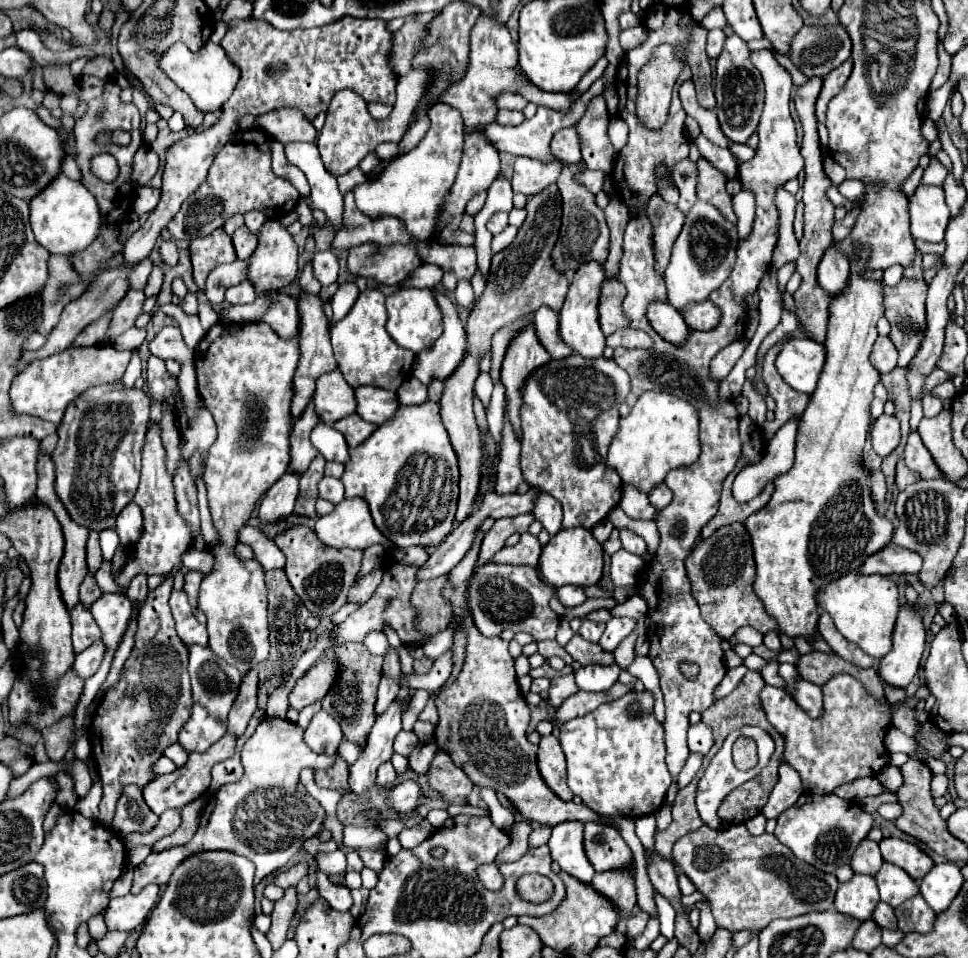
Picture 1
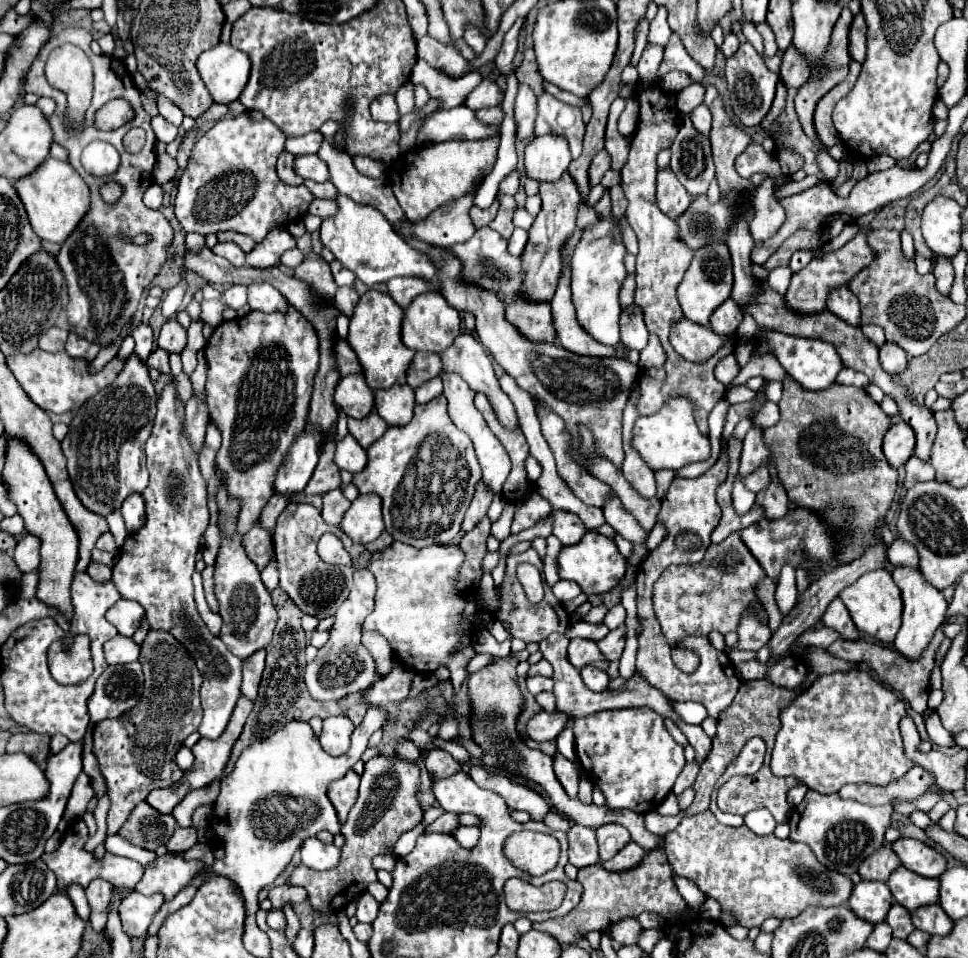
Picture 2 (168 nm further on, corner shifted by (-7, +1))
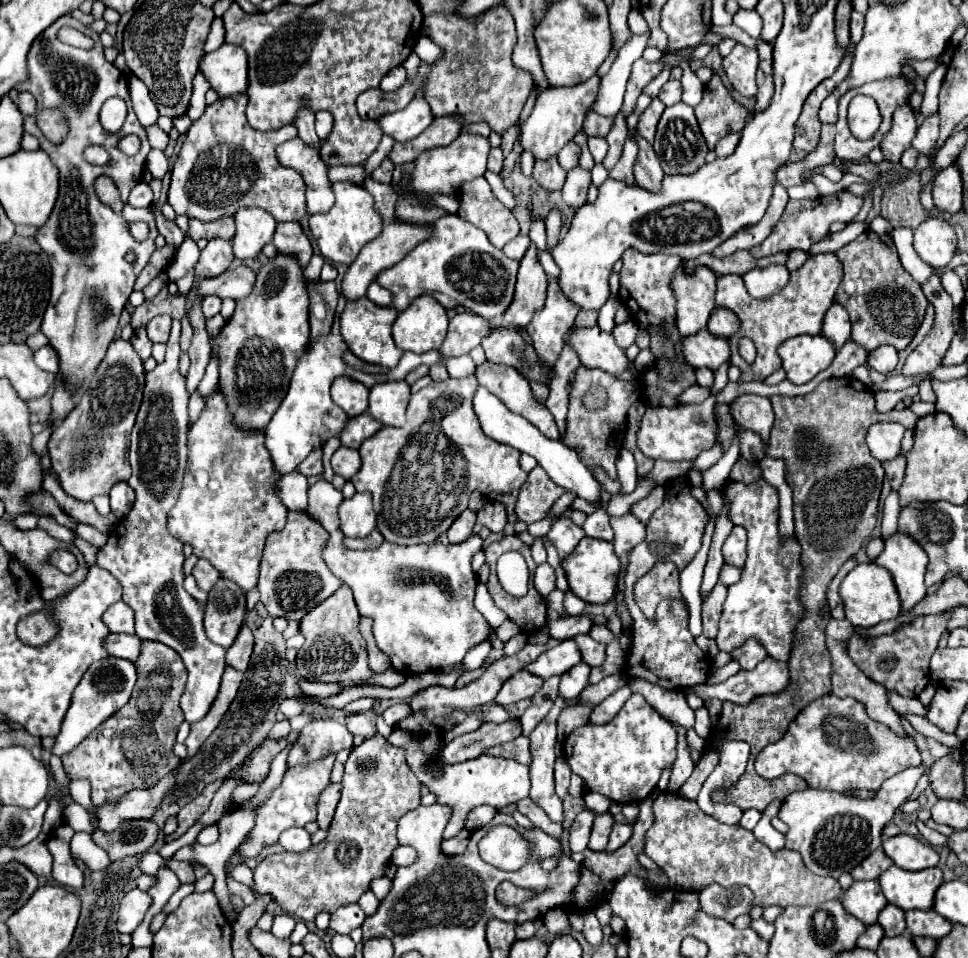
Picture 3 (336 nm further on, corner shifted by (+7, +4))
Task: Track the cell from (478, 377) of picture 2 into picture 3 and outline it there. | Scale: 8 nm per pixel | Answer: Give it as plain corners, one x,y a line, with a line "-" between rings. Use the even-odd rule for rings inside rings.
478,386
476,388
476,394
474,394
474,412
480,420
480,426
484,430
486,436
494,438
496,442
502,442
502,444
508,444
508,446
514,446
516,450
524,452
524,454
530,454
538,460
538,464
546,470
546,474
562,488
566,490
572,490
576,492
576,496
592,502
592,504
598,504
600,502
600,484
594,480
592,472
588,472
588,468
584,468
584,464
580,464
580,458
574,450
568,450
560,440
550,440
546,438
536,426
532,426
526,418
514,414
512,410
506,408
506,404
494,396
486,386

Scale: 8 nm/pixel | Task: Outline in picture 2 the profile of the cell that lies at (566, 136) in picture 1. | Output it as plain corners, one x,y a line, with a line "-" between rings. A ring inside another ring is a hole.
546,89
538,95
538,109
536,109
536,125
534,135
546,133
560,133
568,139
572,157
578,159
582,153
582,139
584,139
584,123
578,107
566,105
550,95

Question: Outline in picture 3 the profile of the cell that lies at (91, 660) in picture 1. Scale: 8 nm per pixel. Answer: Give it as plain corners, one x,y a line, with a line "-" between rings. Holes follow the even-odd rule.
110,634
104,638
104,648
108,652
108,656
116,656
116,658
126,658
126,660
136,660
136,656
140,654
140,638
138,636
130,636
130,634

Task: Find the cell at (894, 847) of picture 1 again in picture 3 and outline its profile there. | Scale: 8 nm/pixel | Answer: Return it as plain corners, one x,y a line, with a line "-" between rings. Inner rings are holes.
908,834
886,838
882,848
892,858
892,862
904,870
926,870
938,866
936,850

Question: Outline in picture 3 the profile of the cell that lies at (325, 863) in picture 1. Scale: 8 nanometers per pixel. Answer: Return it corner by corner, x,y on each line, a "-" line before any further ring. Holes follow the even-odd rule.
288,828
280,834
280,846
286,852
304,852
312,846
312,840
304,828

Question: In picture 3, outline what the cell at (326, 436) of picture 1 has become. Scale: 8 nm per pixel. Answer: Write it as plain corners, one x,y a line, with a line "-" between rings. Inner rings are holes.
340,446
334,454
332,454
332,470
336,474
340,474
342,478
350,480
356,470
360,470
360,456
358,450
348,448
348,446

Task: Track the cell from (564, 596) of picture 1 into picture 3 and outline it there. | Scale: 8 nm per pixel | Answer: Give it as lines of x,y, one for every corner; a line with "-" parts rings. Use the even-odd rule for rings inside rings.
546,562
546,564
540,564
536,568
536,574
534,574
534,586
536,590
546,598
554,588
556,588
556,574
554,574
554,568

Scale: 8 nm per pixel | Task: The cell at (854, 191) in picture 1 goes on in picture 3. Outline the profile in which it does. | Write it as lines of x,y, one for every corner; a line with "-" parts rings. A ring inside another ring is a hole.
802,182
798,186
790,186
788,188
788,196
790,198
810,198
810,200
816,200
820,196
818,188
814,186
814,182

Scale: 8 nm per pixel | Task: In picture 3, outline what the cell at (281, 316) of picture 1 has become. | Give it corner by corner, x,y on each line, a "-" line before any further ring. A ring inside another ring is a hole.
240,266
236,270
226,270
224,274
220,274
216,278
202,280
198,284
198,292
202,296
216,294
220,298
242,300
242,298
246,298
252,292
254,282
256,282
256,274
250,268

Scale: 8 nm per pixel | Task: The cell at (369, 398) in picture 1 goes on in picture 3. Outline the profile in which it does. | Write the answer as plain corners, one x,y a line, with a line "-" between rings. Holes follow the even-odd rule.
382,382
370,388
368,412
384,426
404,426
406,406
410,400
410,386
400,382

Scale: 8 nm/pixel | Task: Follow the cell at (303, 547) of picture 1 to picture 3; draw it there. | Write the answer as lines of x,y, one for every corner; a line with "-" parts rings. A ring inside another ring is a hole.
288,510
286,526
266,538
264,556
260,562
258,590
266,610
274,618
286,616
290,622
302,620
312,608
316,608
342,586
342,582
328,570
320,556
320,542
326,538
328,534
316,520
312,520
306,512
294,510

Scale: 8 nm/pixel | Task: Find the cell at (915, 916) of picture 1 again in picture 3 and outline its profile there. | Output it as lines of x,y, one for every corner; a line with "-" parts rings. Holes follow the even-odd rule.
908,910
906,912
906,924
908,932
914,936
930,936
930,938
942,938
952,930
952,924
944,920
934,910

